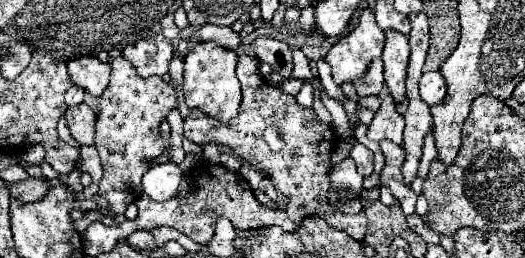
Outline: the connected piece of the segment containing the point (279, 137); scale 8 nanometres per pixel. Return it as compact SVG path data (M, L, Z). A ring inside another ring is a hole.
M240 54L238 66L236 66L236 76L242 86L242 104L240 112L236 118L230 122L216 122L204 112L190 110L188 118L184 120L184 136L198 146L206 144L216 144L242 162L266 172L272 176L272 182L276 190L288 196L288 218L294 222L302 222L306 216L316 216L324 218L332 228L348 232L354 240L362 240L366 232L366 216L356 214L348 216L342 212L336 212L328 204L328 172L332 168L330 158L334 152L334 146L338 144L338 136L334 134L334 128L330 124L324 124L318 120L316 112L312 108L306 108L294 100L294 96L284 94L280 88L272 86L264 78L256 74L256 56L246 56ZM300 206L306 208L306 214L300 214Z

